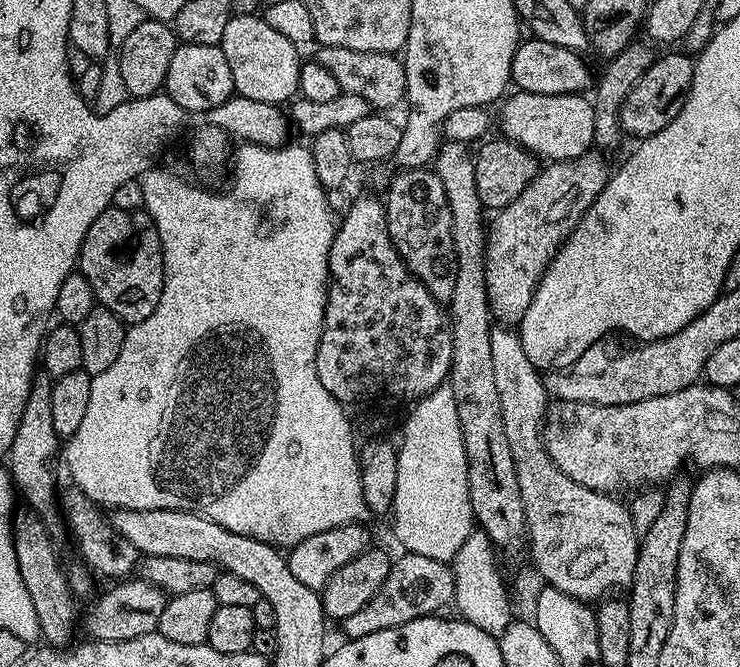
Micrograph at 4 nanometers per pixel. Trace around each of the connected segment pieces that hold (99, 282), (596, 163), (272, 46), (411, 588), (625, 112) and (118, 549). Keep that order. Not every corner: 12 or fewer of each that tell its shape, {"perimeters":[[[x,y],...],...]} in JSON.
{"perimeters":[[[109,206],[78,270],[125,325],[162,298],[158,229]],[[603,151],[545,163],[484,241],[488,305],[519,325],[610,175]],[[263,15],[226,22],[219,42],[235,95],[287,105],[297,45]],[[404,552],[378,594],[343,620],[348,640],[437,615],[454,598],[445,561]],[[657,55],[622,102],[635,138],[666,130],[690,90],[694,60]],[[79,487],[62,520],[85,565],[120,582],[142,557]]]}

